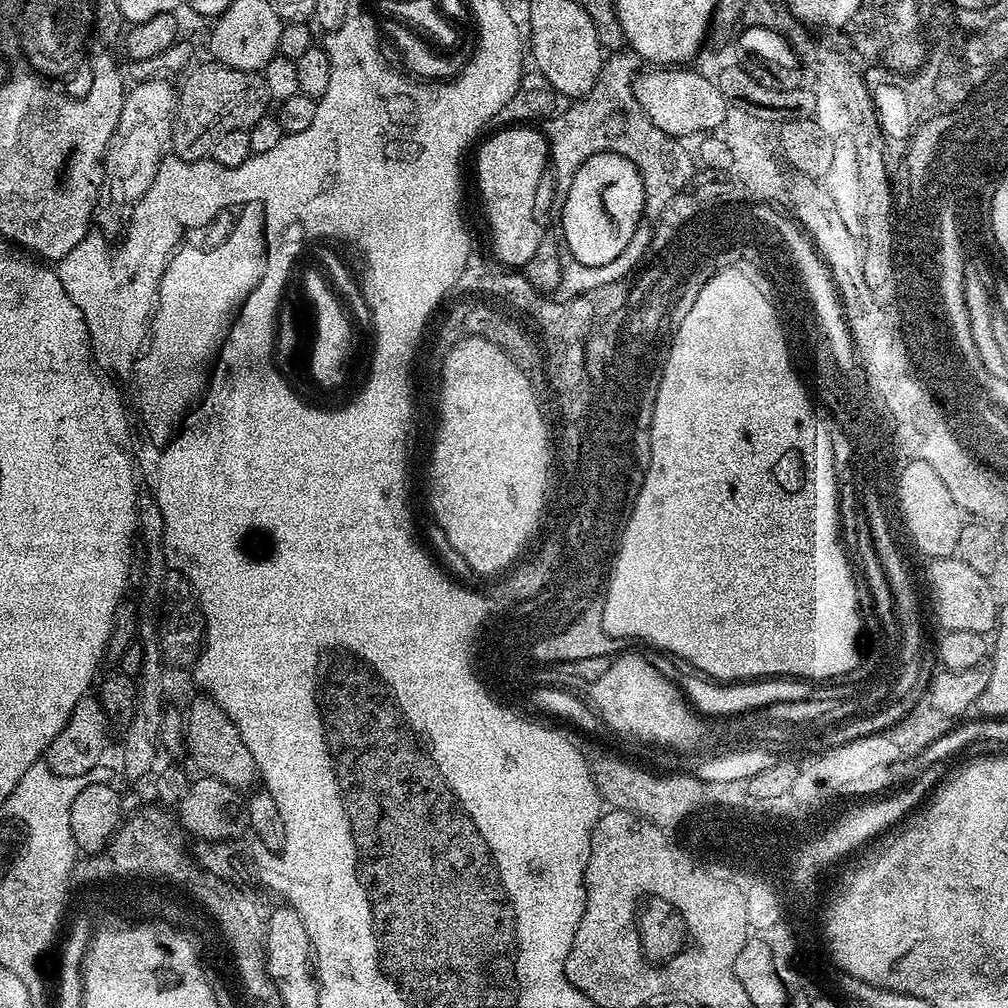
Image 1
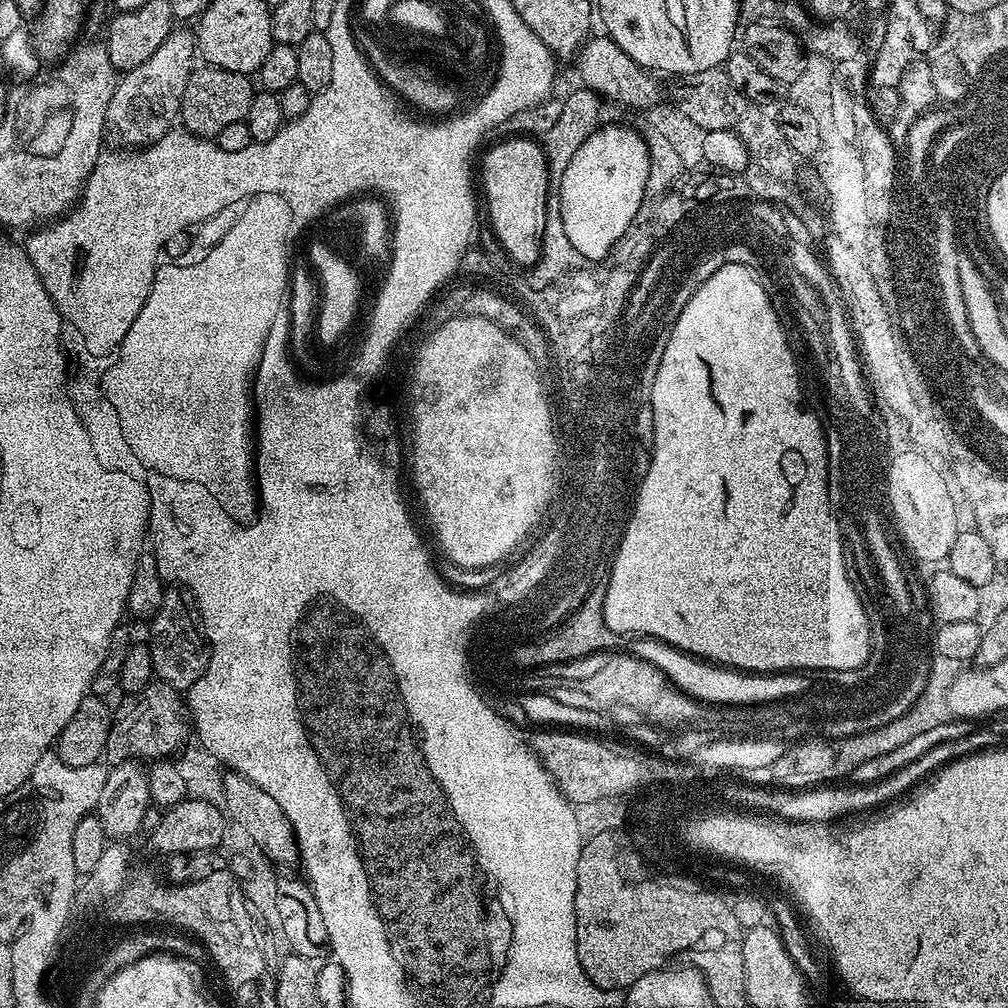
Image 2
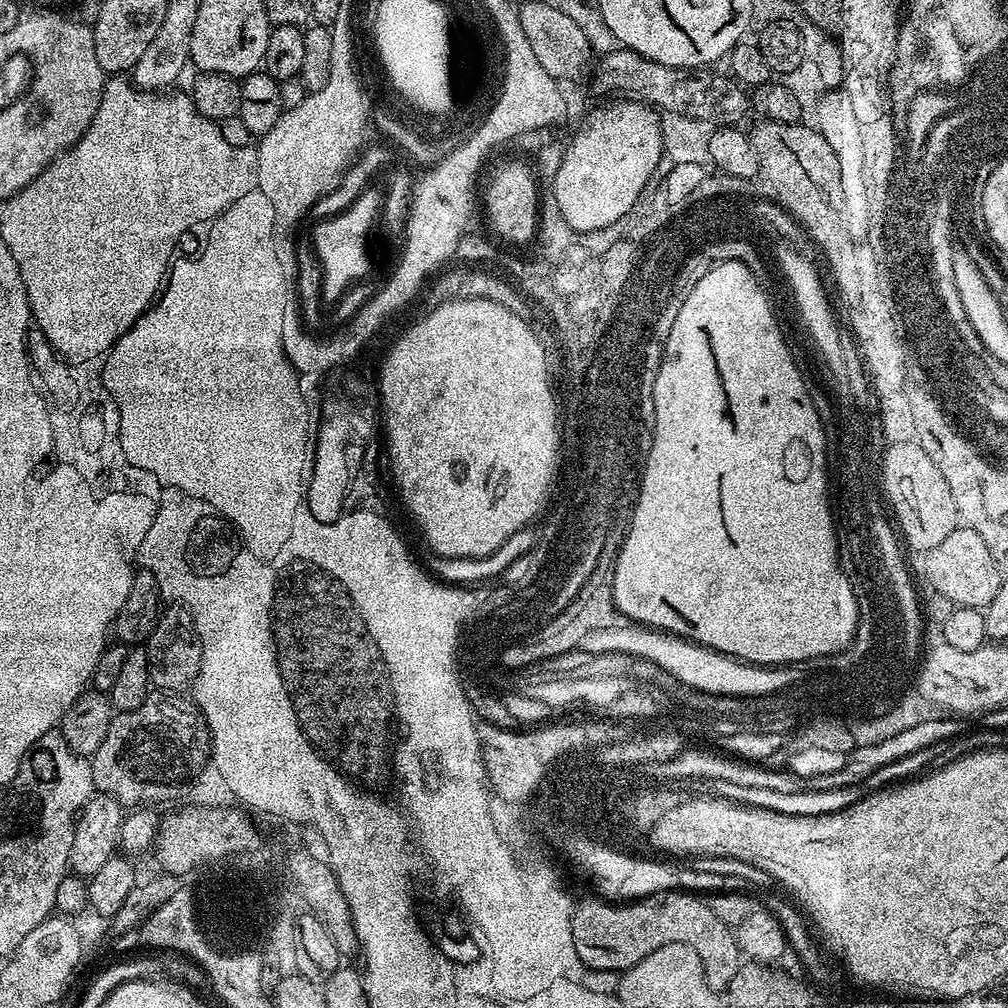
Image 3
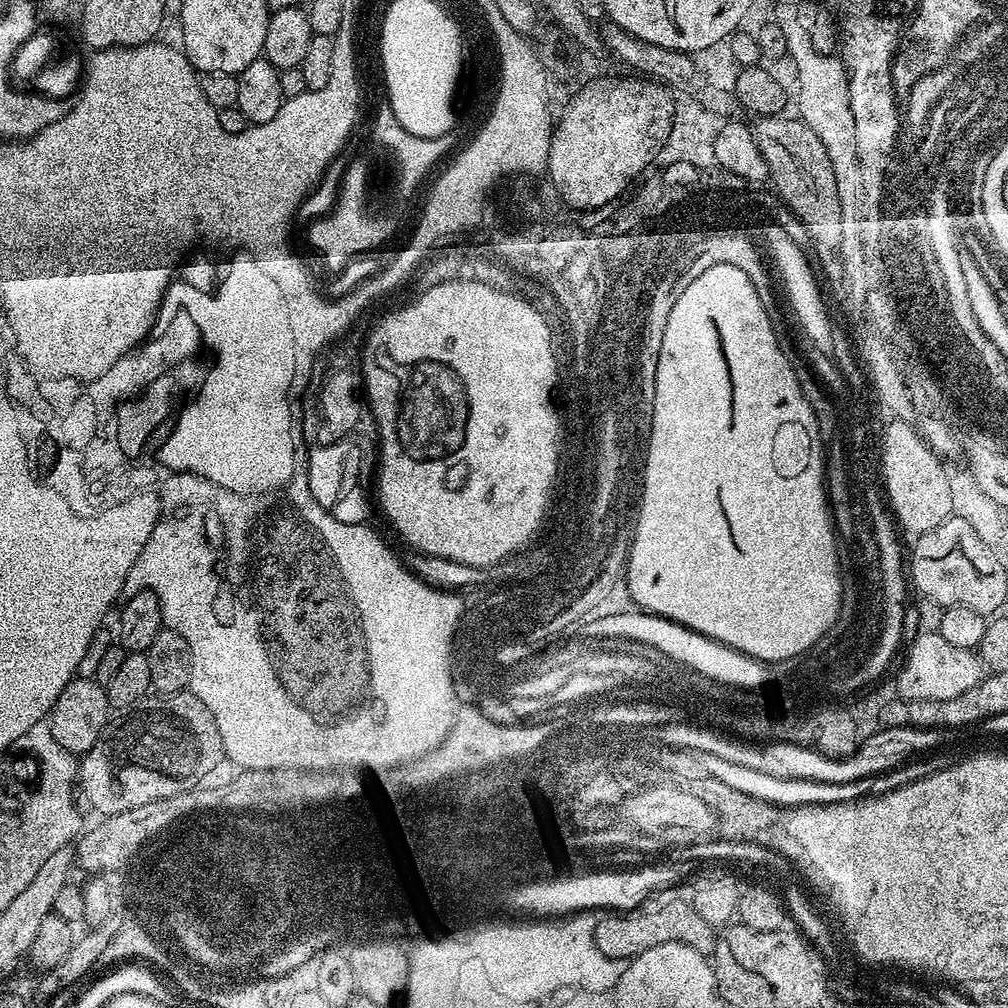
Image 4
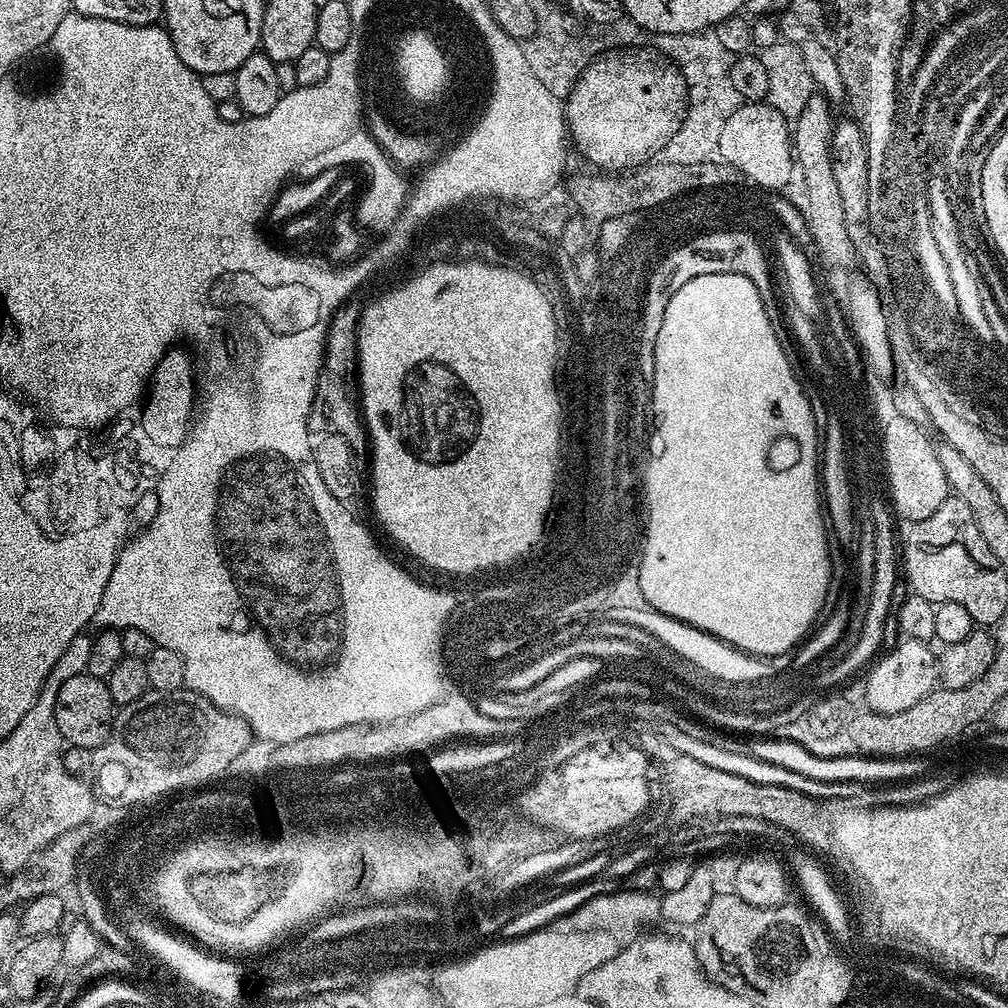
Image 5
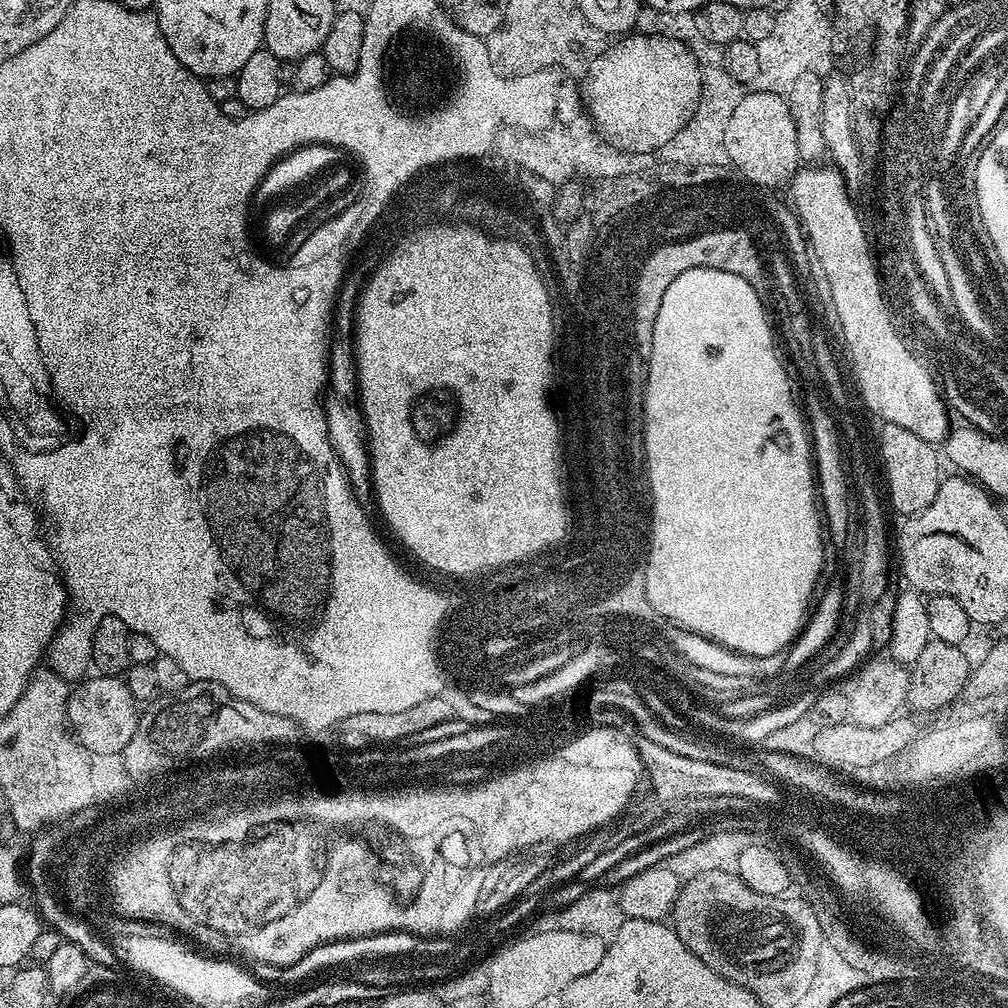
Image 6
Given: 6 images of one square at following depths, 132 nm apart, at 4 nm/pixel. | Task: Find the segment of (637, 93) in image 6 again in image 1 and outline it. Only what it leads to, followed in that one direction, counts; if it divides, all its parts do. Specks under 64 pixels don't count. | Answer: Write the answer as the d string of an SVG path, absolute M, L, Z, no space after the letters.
M602 152L594 160L588 161L581 169L576 183L571 188L564 223L567 225L562 237L563 247L568 247L567 255L571 259L584 263L586 266L603 266L611 262L625 249L627 242L633 237L644 214L644 195L642 194L643 178L638 174L634 162L630 162L617 152Z

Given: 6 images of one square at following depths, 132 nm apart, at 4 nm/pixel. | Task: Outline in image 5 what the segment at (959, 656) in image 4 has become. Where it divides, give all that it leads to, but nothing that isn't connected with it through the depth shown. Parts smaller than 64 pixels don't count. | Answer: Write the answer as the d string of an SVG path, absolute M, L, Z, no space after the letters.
M900 638L888 653L885 651L867 669L869 672L864 680L864 700L868 704L865 705L880 715L897 714L909 710L910 706L917 705L926 695L937 691L940 665L937 653L932 653L932 647L931 643L922 640Z

